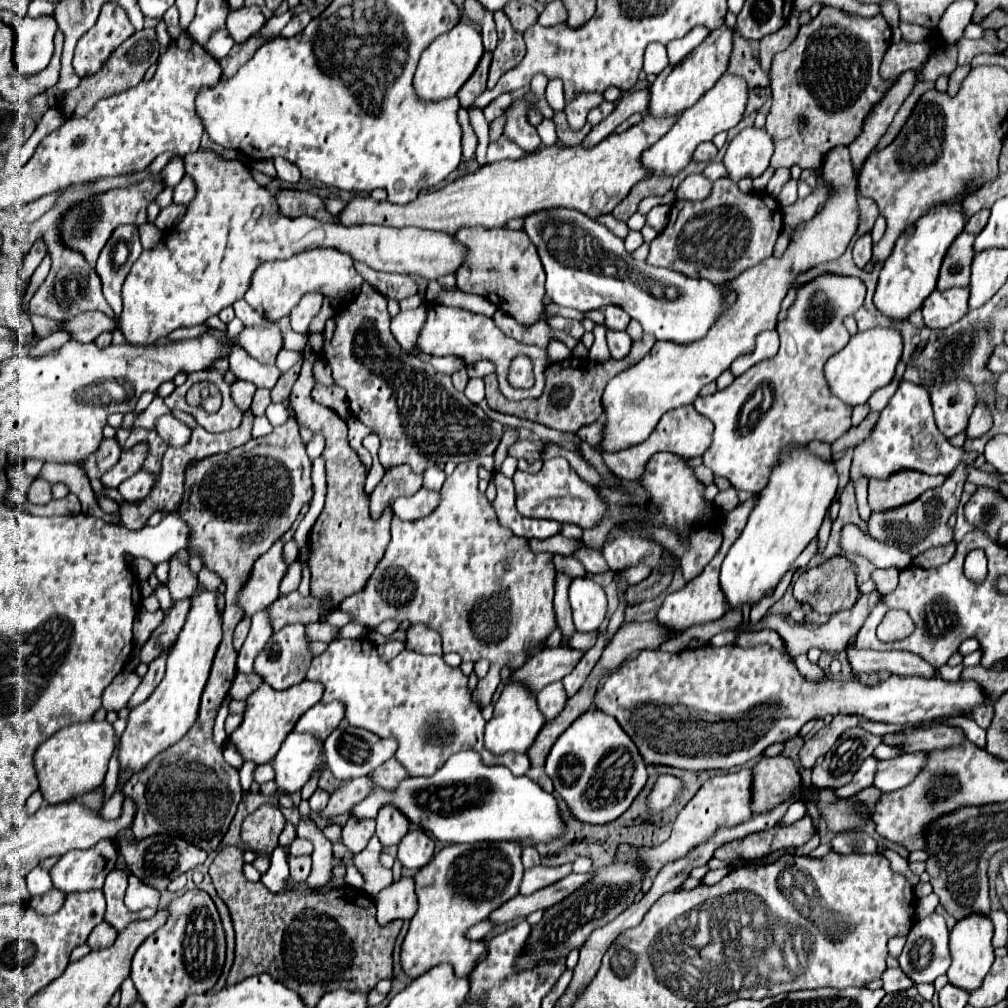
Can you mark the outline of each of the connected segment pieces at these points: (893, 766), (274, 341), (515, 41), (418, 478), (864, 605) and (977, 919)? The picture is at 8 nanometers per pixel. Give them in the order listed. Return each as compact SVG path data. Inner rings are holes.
M907 753L907 755L887 759L887 761L879 761L873 787L879 789L881 793L897 791L909 785L917 777L925 761L927 761L927 753Z
M269 323L265 327L243 327L235 339L229 337L229 345L239 345L259 363L273 365L283 349L283 335L277 323Z
M497 11L497 13L493 13L493 19L495 19L495 25L497 25L499 43L497 43L497 49L493 53L487 89L493 89L497 85L497 81L499 81L499 77L503 73L507 73L509 69L513 69L515 65L519 65L521 59L525 57L523 35L513 29L507 15L503 11Z
M405 465L391 467L369 497L371 517L379 519L383 511L395 503L397 497L413 495L421 487L423 487L423 475L413 473L411 467L405 467Z
M873 591L869 595L861 595L857 605L853 609L847 609L847 611L841 611L841 613L835 613L827 623L823 625L815 625L815 623L797 623L793 621L789 615L785 613L767 613L759 623L741 623L737 627L737 631L761 631L761 629L771 629L775 633L779 633L781 641L785 643L785 649L791 657L797 657L801 653L807 653L811 647L817 647L821 651L831 651L831 653L841 653L847 649L849 645L849 639L861 629L861 623L865 623L869 611L879 603L879 593Z
M969 915L969 917L957 921L957 925L951 931L951 941L949 941L953 963L947 969L947 977L949 977L951 985L955 985L967 993L981 987L981 983L983 983L985 975L989 973L993 959L995 959L991 937L993 937L993 923L985 915Z

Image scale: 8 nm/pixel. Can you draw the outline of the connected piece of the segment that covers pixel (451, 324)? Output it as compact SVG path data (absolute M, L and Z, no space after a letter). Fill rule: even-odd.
M431 305L429 307L429 315L427 315L427 323L425 323L425 329L421 333L421 339L419 339L419 345L421 345L421 351L423 353L429 353L429 355L435 355L435 357L445 357L445 355L453 355L453 357L459 357L463 359L467 365L469 363L477 363L481 359L487 359L495 365L495 375L497 375L497 381L499 381L499 387L501 387L501 393L505 395L505 399L509 401L521 401L521 399L537 399L541 397L541 391L545 387L545 367L549 367L549 363L553 363L553 359L549 357L547 349L539 349L535 345L525 345L525 343L519 343L511 337L507 337L497 325L493 319L485 317L485 315L477 315L477 313L471 313L467 309L457 309L457 307L445 307L445 305ZM519 353L525 353L531 361L533 361L533 367L535 367L535 373L537 373L537 383L533 389L513 389L509 383L507 383L507 369L509 369L509 363L515 355Z

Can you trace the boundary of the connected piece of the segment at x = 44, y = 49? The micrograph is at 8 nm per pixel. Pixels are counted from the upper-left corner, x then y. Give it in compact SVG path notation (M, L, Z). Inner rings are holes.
M53 17L39 19L19 19L11 23L15 31L15 47L13 47L13 63L19 75L35 75L43 71L53 57L53 35L57 31L57 23Z

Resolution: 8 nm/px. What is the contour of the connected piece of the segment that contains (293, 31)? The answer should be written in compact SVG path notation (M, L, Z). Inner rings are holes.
M299 11L299 13L295 13L293 19L285 25L285 29L281 31L281 35L283 35L283 37L293 37L293 35L297 35L297 33L301 33L301 31L307 27L309 21L311 21L311 15L309 15L307 11Z

